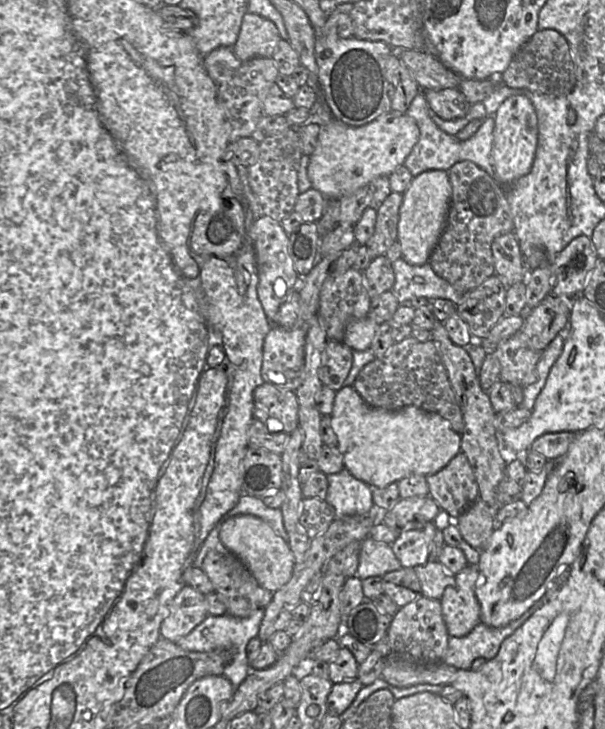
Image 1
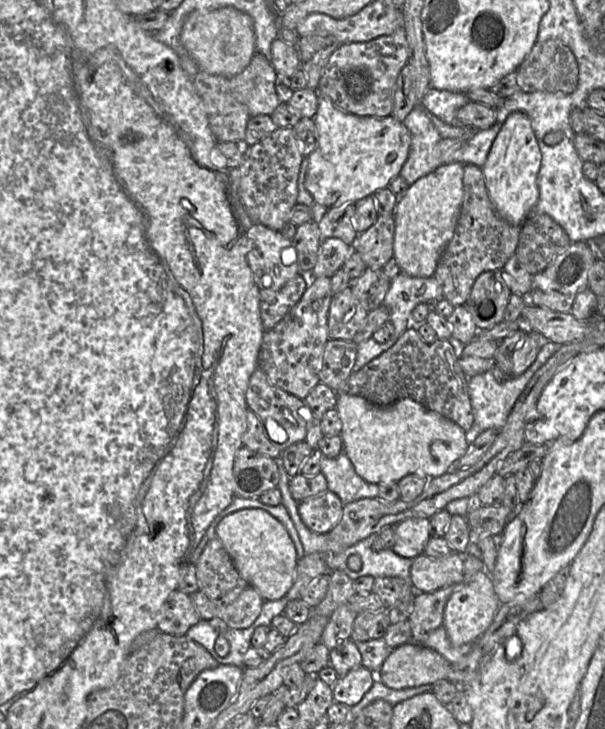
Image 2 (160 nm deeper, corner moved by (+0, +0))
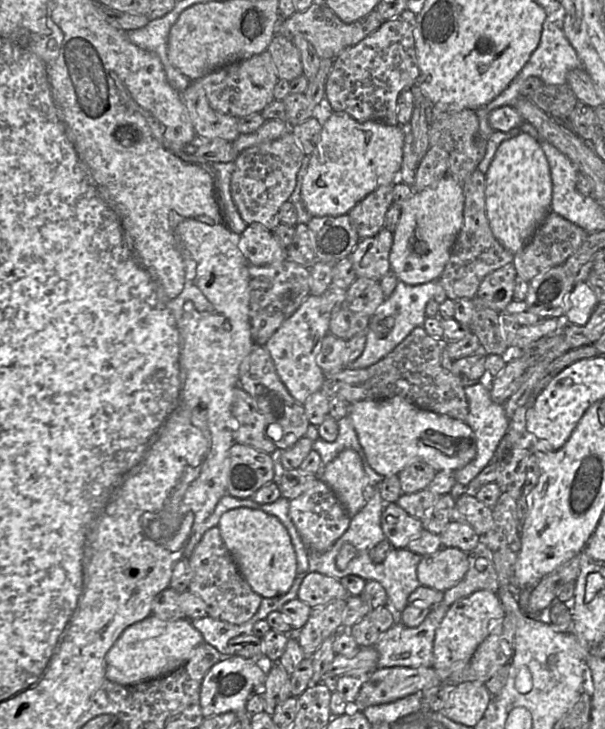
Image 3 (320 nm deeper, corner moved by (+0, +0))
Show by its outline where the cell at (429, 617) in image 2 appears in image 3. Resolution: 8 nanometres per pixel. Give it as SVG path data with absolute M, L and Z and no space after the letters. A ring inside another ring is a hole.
M483 541L469 551L467 556L469 566L465 576L455 586L444 591L441 603L447 606L475 591L488 590L497 593L500 587L491 550Z

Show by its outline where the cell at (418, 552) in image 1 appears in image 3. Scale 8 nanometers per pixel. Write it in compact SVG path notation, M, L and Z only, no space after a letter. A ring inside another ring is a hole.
M396 503L385 504L381 528L386 539L396 549L407 548L410 540L425 529L423 520L409 515Z

